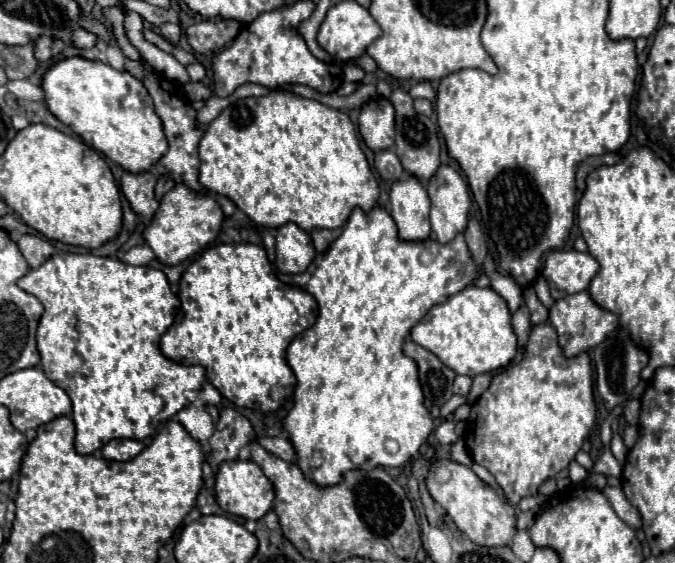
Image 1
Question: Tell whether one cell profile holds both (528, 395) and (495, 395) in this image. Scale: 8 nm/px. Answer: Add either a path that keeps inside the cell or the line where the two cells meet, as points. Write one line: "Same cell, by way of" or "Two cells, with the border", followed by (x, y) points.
Same cell, by way of (514, 382)

